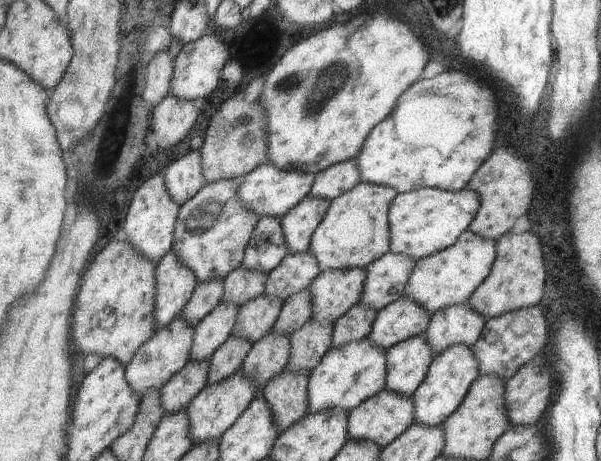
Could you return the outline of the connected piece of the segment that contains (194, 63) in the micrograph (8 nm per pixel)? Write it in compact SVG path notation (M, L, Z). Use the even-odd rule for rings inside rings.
M208 32L200 39L184 43L173 59L174 72L170 93L181 99L198 102L198 98L206 98L218 86L218 70L226 66L224 62L228 60L228 48L222 40Z

